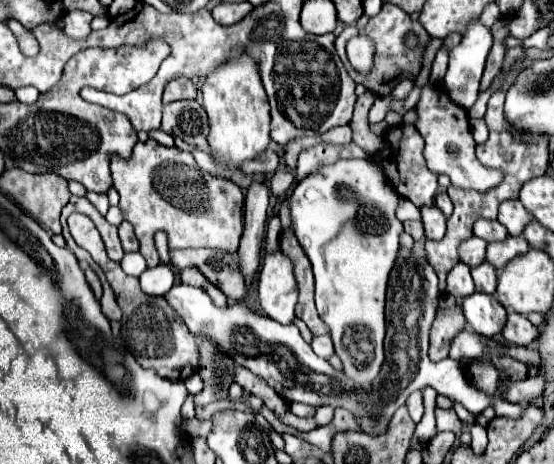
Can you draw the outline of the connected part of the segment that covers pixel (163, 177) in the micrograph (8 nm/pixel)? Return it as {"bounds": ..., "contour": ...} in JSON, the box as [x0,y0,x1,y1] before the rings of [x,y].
{"bounds":[111,139,243,267],"contour":[[[149,139],[145,143],[137,143],[133,149],[133,157],[129,161],[125,159],[111,159],[111,175],[113,175],[113,187],[121,195],[121,211],[123,217],[133,225],[135,235],[141,243],[141,255],[145,257],[149,267],[159,265],[159,255],[153,243],[155,231],[165,231],[169,235],[169,249],[185,249],[185,247],[211,247],[219,251],[233,253],[239,247],[239,239],[243,233],[243,191],[227,181],[213,177],[209,173],[203,173],[193,155],[187,151],[181,151],[177,147],[163,147],[155,139]]]}

